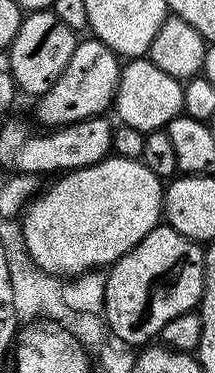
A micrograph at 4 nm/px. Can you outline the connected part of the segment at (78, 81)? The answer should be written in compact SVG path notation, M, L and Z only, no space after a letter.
M96 37L82 38L78 42L75 53L71 53L71 61L67 61L67 69L51 85L46 95L40 96L37 103L37 119L46 128L65 127L69 123L78 123L84 119L95 119L106 114L105 110L114 106L114 95L120 81L123 68L122 60L110 47Z

